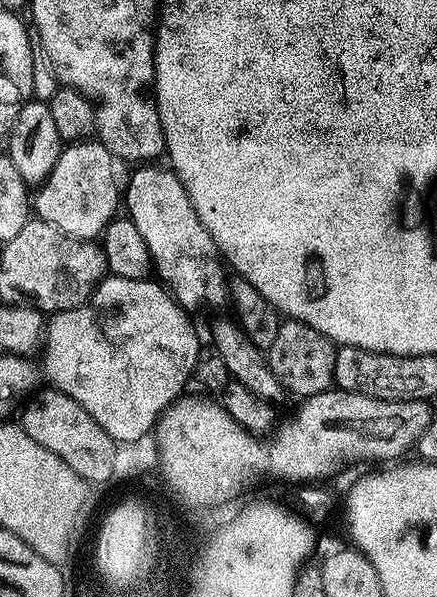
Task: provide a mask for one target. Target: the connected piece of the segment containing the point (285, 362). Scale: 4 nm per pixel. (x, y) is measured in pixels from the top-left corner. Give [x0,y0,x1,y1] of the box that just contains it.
[267,320,338,400]

